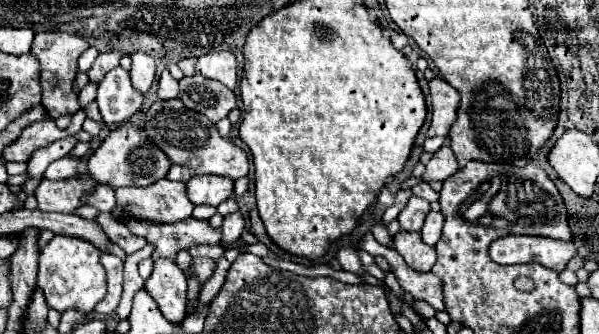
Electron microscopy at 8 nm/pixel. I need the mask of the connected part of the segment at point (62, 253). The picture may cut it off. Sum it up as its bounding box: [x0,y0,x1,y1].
[37,236,105,312]

